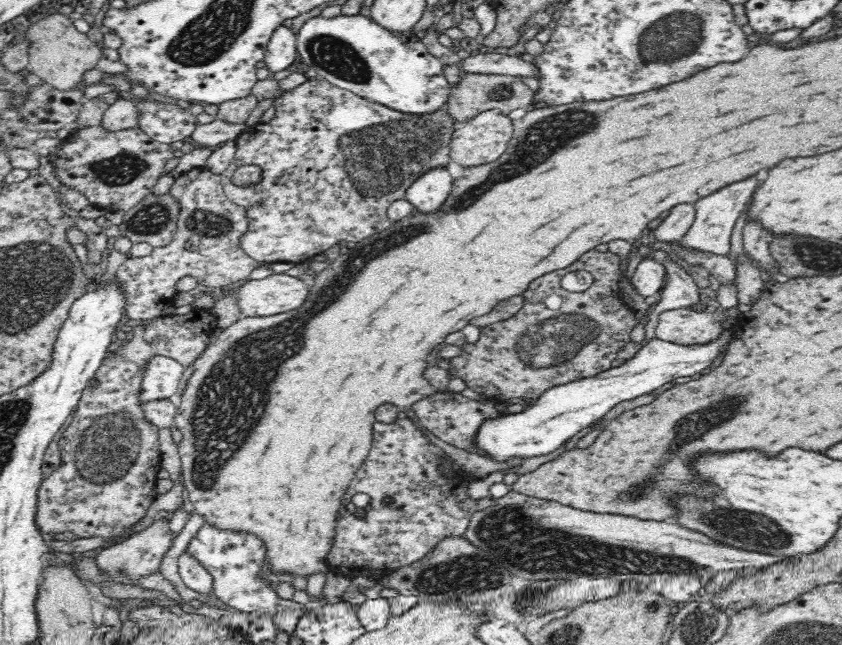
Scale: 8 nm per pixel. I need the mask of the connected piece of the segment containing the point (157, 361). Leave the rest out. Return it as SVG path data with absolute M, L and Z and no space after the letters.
M164 356L152 358L142 380L139 394L142 404L158 398L176 399L184 371L176 360Z

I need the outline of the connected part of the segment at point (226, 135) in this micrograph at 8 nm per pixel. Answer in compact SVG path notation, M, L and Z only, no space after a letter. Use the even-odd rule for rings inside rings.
M215 118L207 124L196 123L188 141L198 144L199 147L216 149L230 141L235 141L239 134L245 132L246 127L245 124L230 124Z

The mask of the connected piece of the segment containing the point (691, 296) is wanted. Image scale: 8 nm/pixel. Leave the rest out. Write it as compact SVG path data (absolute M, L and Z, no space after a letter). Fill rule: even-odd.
M662 250L657 251L654 256L667 267L667 281L665 287L658 292L659 303L652 310L645 325L645 339L647 340L655 339L655 329L660 312L679 308L690 309L692 306L698 306L704 302L702 301L704 298L701 297L700 286L689 273L686 273Z

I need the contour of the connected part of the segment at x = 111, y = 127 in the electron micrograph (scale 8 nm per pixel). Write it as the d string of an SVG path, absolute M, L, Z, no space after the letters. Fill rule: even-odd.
M121 96L104 111L101 125L106 127L110 132L139 128L140 118L141 108L137 108L137 104L133 104L130 97Z

